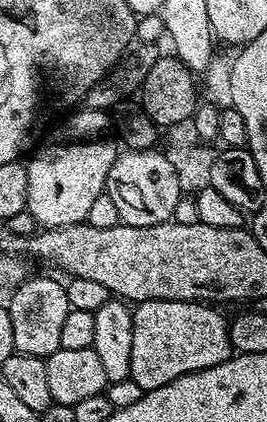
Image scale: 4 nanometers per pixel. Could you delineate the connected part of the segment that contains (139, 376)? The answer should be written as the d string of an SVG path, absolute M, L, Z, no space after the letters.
M153 299L133 308L130 378L145 393L232 357L230 325L219 308L189 299Z

